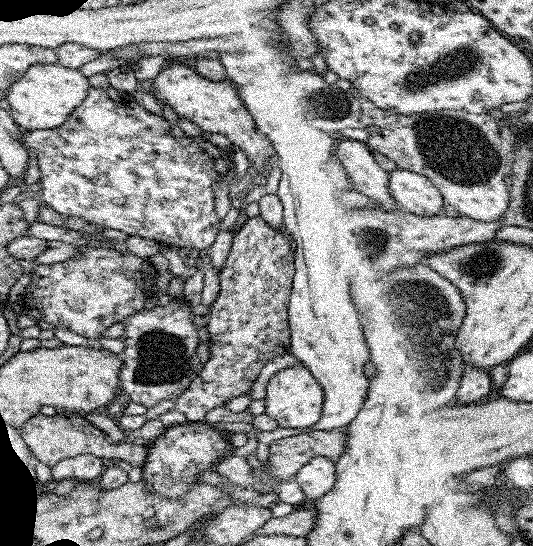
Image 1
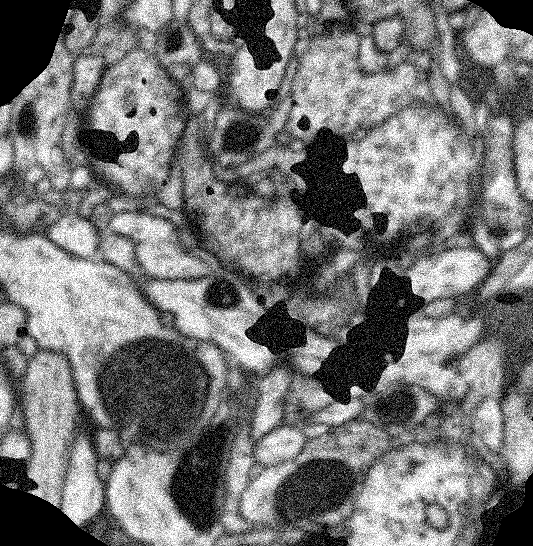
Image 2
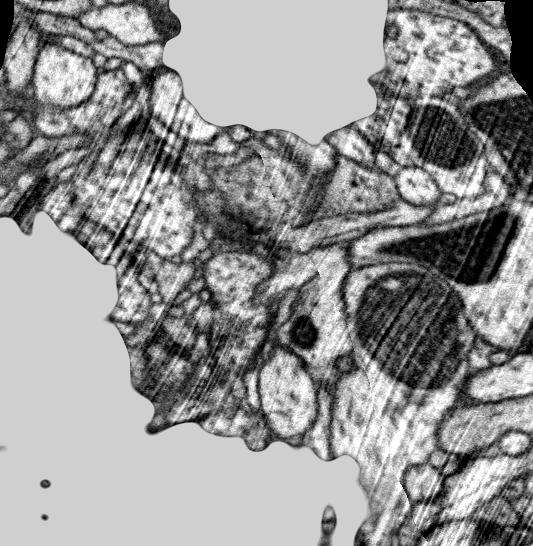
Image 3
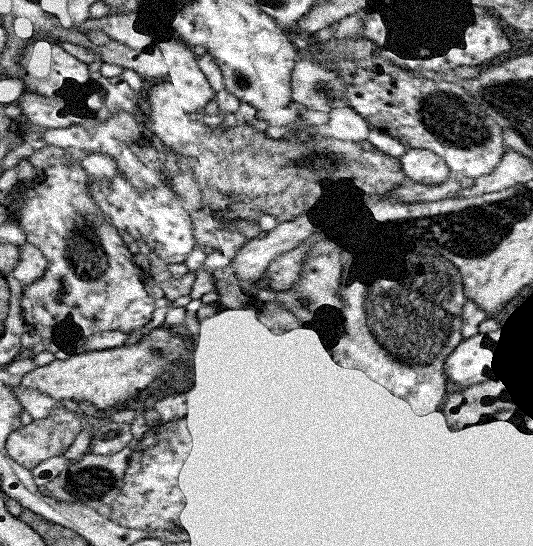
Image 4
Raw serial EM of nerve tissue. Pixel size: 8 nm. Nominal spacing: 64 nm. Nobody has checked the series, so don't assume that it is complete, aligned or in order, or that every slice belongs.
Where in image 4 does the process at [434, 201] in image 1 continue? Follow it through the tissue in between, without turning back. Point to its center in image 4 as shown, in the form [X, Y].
[422, 166]

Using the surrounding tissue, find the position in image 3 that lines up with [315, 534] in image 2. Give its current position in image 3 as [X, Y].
[479, 121]

